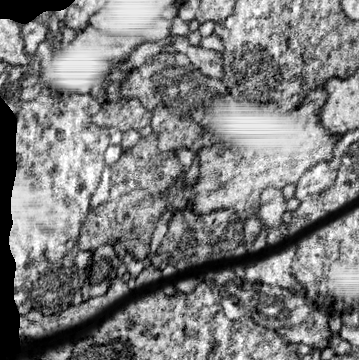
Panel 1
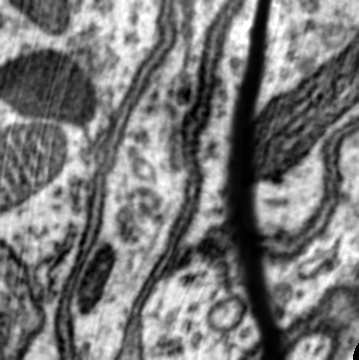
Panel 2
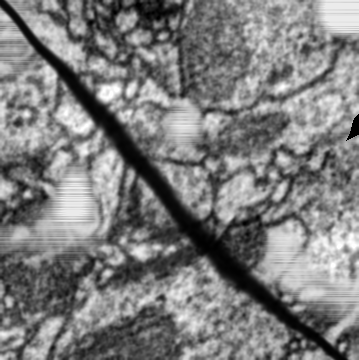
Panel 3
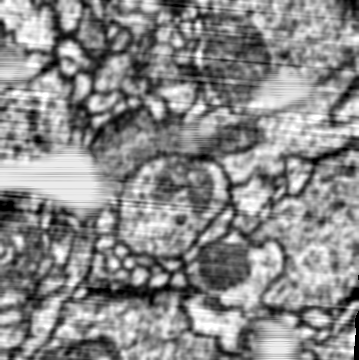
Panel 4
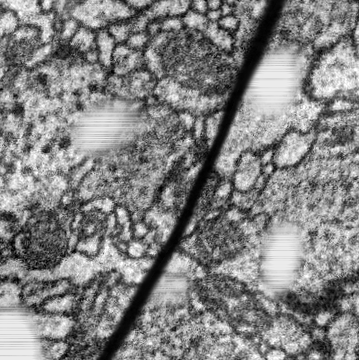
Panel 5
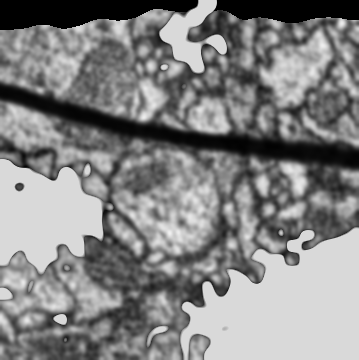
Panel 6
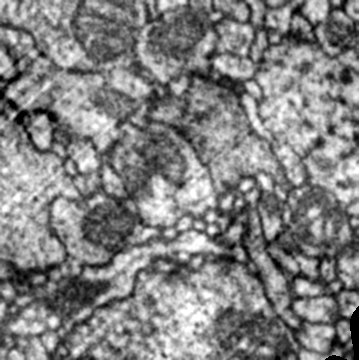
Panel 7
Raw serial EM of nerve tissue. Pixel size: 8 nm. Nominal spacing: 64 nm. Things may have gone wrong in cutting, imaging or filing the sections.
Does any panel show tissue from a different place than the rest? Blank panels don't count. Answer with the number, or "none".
2

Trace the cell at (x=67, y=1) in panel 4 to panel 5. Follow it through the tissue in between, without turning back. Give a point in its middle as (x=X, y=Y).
(x=102, y=8)

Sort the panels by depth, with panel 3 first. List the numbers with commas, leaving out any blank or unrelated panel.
3, 6, 4, 7, 5, 1

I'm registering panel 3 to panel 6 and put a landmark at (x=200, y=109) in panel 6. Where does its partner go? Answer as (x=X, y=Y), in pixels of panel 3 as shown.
(x=113, y=81)

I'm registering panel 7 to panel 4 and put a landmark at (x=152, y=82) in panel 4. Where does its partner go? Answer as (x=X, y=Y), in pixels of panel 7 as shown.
(x=187, y=47)

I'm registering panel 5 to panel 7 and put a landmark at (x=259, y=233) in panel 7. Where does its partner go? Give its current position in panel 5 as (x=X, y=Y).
(x=102, y=256)

